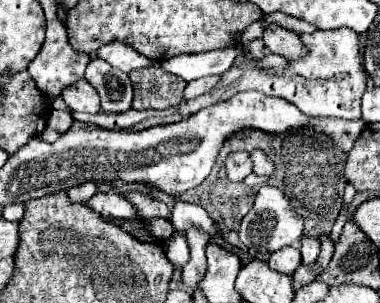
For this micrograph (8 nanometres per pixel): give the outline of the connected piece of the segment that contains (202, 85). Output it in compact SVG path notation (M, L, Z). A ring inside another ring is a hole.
M203 76L203 78L197 78L197 80L191 80L185 88L185 94L183 98L185 100L191 100L191 98L197 98L201 94L205 94L207 90L211 90L217 82L221 80L221 76Z

